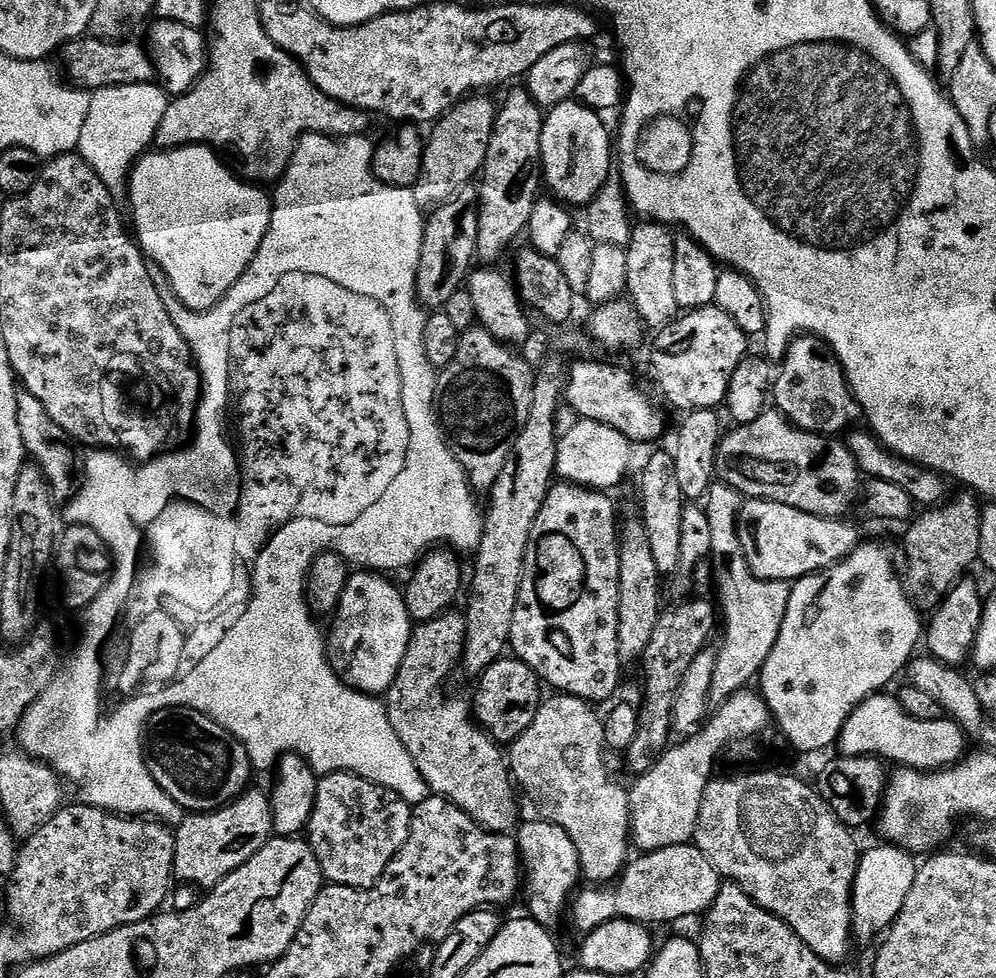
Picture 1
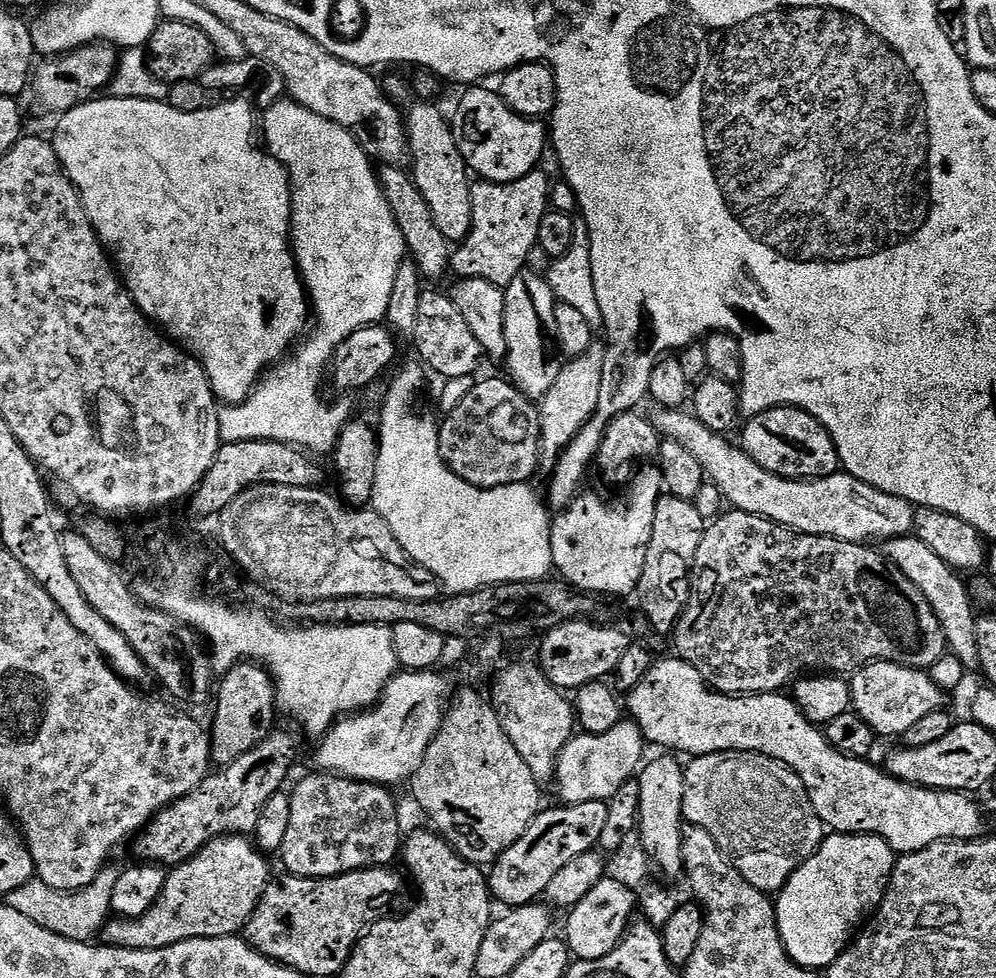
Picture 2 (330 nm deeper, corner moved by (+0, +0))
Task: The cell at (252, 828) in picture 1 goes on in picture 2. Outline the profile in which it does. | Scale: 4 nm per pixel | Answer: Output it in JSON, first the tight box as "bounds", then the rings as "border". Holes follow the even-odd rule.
{"bounds":[210,664,278,766],"border":[[[236,664],[221,680],[224,681],[221,684],[219,681],[218,691],[214,696],[216,713],[212,716],[212,728],[210,724],[212,762],[216,766],[232,764],[250,750],[257,748],[277,727],[276,720],[278,721],[276,681],[263,664]]]}

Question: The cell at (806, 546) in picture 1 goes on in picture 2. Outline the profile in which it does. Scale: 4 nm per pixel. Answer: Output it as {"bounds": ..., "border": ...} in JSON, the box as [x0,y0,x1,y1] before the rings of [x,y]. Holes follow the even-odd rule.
{"bounds":[886,534,980,669],"border":[[[914,534],[896,536],[887,541],[886,555],[902,570],[902,574],[906,574],[906,578],[910,578],[910,582],[914,582],[914,586],[918,586],[918,590],[926,594],[934,614],[938,614],[942,622],[951,655],[960,659],[965,669],[975,669],[980,662],[976,633],[978,608],[972,599],[965,577],[955,568],[946,566],[946,562],[942,562],[942,558],[938,558],[938,554],[934,554],[934,550],[930,550],[930,546],[926,546],[926,542],[922,542]]]}

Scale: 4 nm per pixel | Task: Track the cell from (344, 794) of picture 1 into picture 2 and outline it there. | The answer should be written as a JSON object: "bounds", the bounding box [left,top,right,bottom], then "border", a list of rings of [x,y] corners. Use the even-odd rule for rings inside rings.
{"bounds":[280,774,402,880],"border":[[[316,774],[296,784],[292,801],[288,804],[288,825],[284,828],[284,841],[280,844],[280,856],[284,859],[283,871],[289,876],[301,876],[311,880],[334,878],[357,872],[363,868],[383,868],[402,852],[400,836],[400,812],[396,800],[383,784],[368,784],[365,780],[352,780],[349,776]]]}

